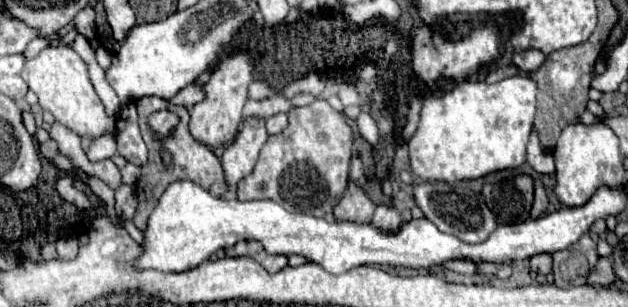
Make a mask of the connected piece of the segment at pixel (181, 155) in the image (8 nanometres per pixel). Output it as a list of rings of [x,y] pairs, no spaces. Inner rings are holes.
[[[142,97],[136,101],[136,109],[138,109],[138,117],[140,117],[140,127],[142,127],[142,135],[144,135],[144,141],[148,145],[148,161],[146,165],[142,165],[142,175],[136,183],[136,195],[138,195],[138,209],[136,209],[136,215],[134,215],[134,225],[138,229],[144,229],[146,227],[146,221],[150,217],[150,213],[154,211],[160,195],[166,191],[168,183],[176,181],[176,179],[188,179],[188,181],[194,181],[194,183],[200,183],[210,195],[224,195],[228,191],[228,185],[224,181],[224,171],[222,171],[222,165],[220,165],[220,159],[214,155],[214,151],[202,143],[198,143],[196,139],[192,139],[190,131],[188,131],[188,109],[186,107],[180,107],[180,105],[172,105],[160,97]],[[160,109],[170,109],[174,111],[180,121],[178,125],[174,127],[174,131],[158,141],[154,139],[154,133],[152,129],[148,127],[148,115],[154,113],[154,111],[160,111]]]

